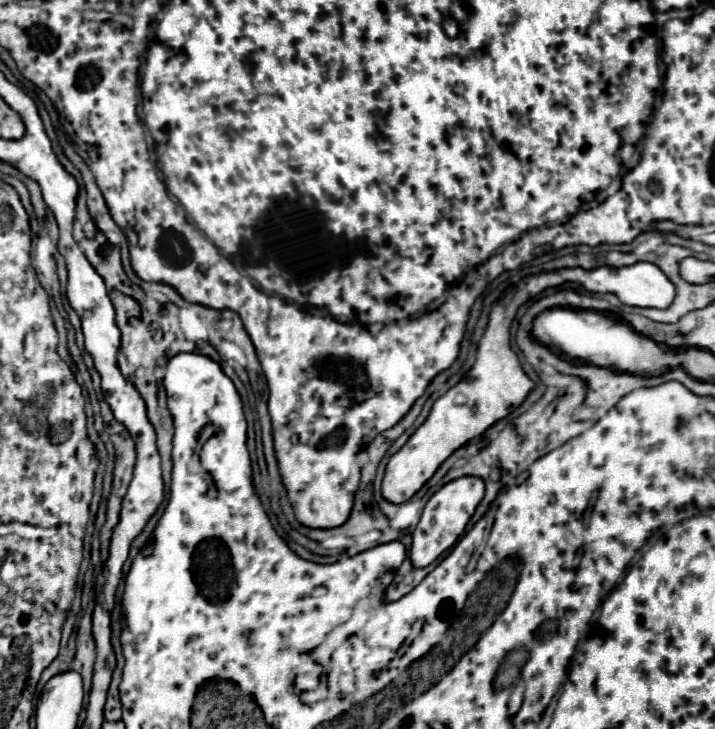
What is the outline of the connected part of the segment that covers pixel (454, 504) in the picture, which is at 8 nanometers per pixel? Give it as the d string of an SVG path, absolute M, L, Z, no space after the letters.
M463 476L463 478L447 482L445 486L441 486L441 490L437 490L429 498L429 502L423 508L421 520L413 532L413 546L409 552L413 568L429 566L431 562L435 562L445 550L449 550L459 540L459 536L465 532L467 522L471 520L475 508L483 500L483 494L485 494L485 482L481 478Z

